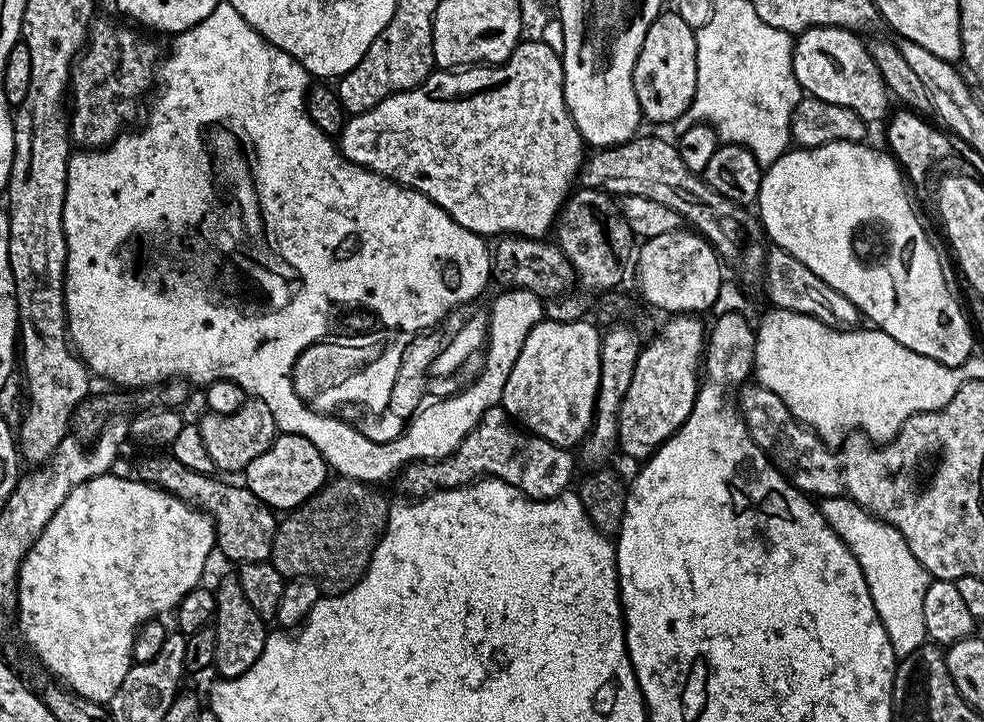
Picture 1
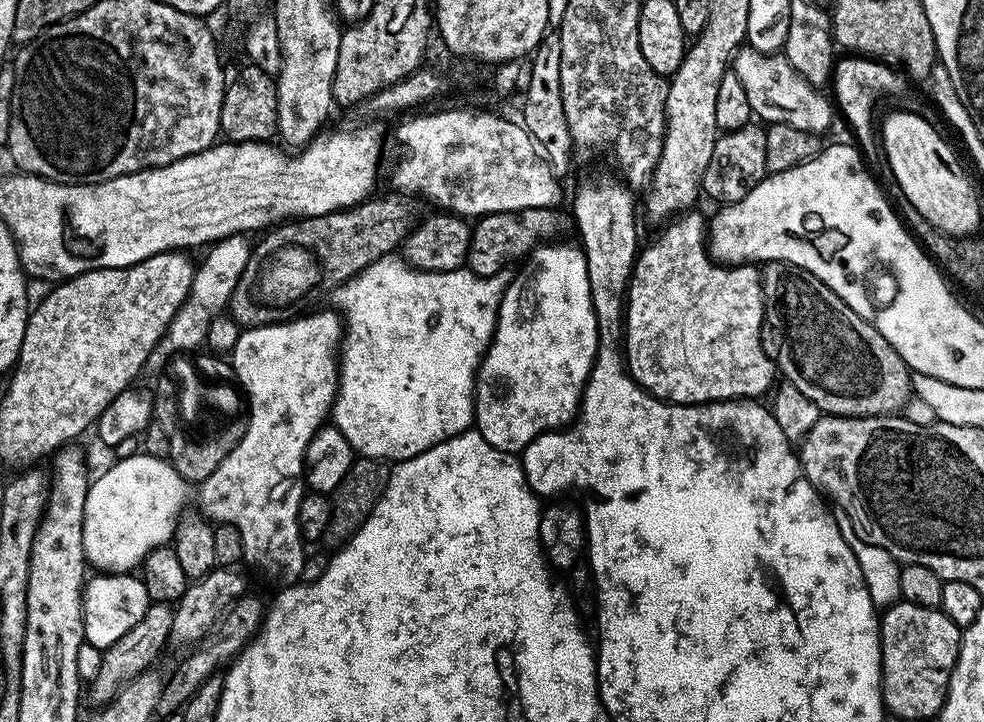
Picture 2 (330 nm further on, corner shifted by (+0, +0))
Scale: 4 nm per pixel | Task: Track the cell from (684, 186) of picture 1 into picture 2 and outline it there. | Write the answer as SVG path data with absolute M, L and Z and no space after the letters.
M769 260L760 268L760 293L764 296L762 339L774 353L779 375L781 372L787 383L798 386L806 398L820 407L821 413L829 416L883 416L897 411L909 393L910 372L894 346L876 332L870 321L854 314L854 310L850 310L834 290L814 278L814 274L803 272L784 260Z

